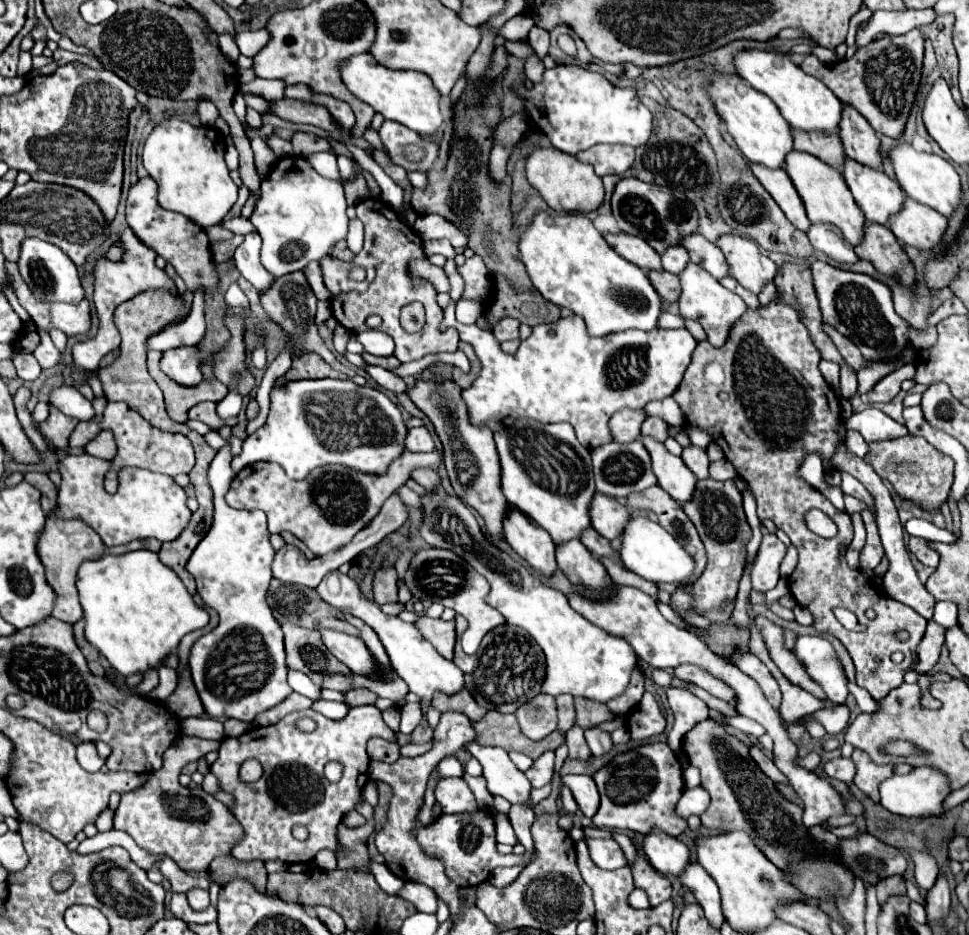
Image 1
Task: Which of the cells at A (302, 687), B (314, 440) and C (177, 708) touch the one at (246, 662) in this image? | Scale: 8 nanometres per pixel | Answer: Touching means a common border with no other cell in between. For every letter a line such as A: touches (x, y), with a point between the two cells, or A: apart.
A: touches (288, 682)
B: touches (231, 466)
C: touches (197, 690)

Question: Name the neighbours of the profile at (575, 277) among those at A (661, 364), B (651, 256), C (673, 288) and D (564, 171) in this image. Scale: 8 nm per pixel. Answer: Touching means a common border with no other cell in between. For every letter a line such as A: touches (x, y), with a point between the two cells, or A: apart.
A: touches (610, 332)
B: touches (621, 255)
C: touches (653, 287)
D: touches (569, 212)

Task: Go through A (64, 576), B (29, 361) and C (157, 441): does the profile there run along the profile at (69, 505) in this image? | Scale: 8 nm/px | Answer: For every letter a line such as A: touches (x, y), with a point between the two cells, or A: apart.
A: touches (86, 523)
B: apart
C: touches (126, 468)

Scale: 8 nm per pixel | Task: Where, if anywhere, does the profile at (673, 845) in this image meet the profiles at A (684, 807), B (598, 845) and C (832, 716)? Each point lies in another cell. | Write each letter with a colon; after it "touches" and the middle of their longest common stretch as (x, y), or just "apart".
A: apart
B: apart
C: apart

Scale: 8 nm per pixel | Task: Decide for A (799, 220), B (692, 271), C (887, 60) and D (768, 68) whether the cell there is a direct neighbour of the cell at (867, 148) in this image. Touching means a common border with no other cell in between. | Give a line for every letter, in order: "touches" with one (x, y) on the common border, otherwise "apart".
A: apart
B: apart
C: touches (863, 116)
D: touches (840, 118)

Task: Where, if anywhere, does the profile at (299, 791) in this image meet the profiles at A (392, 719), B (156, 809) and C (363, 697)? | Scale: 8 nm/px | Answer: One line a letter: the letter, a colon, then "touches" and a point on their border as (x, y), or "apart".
A: touches (387, 724)
B: touches (240, 828)
C: touches (361, 704)

